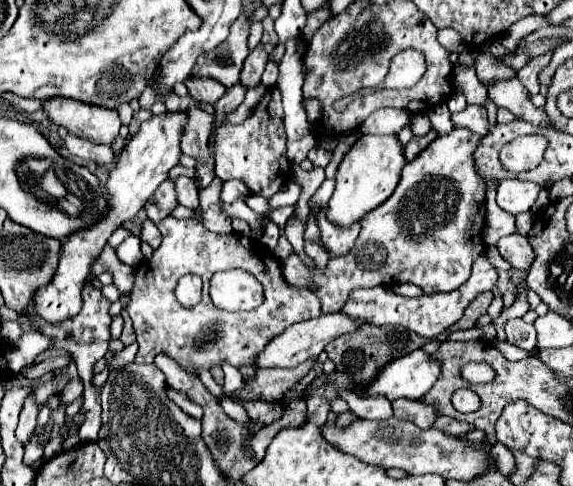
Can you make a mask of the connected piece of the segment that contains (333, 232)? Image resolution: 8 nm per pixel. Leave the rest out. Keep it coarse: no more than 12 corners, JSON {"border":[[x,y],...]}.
{"border":[[318,214],[320,240],[334,256],[352,250],[360,226],[340,230]]}

